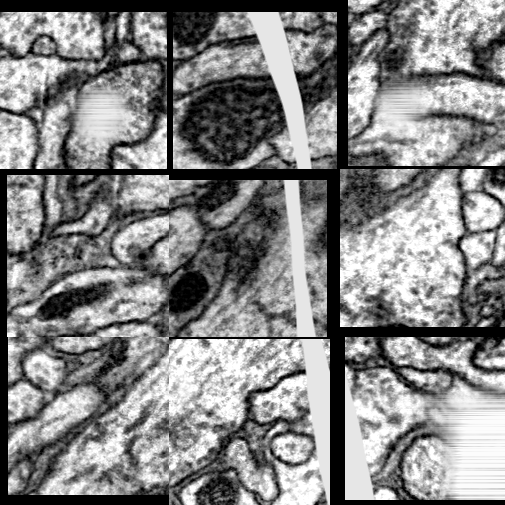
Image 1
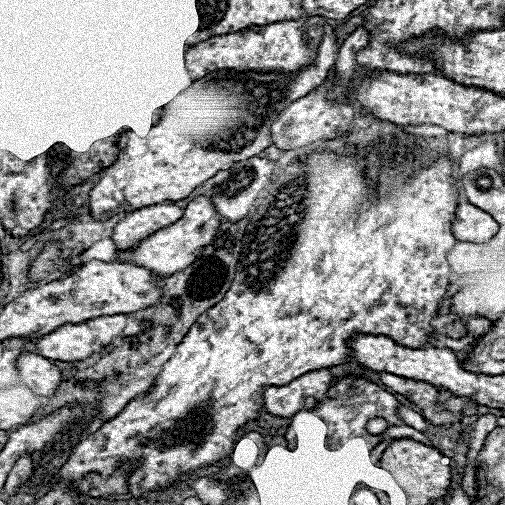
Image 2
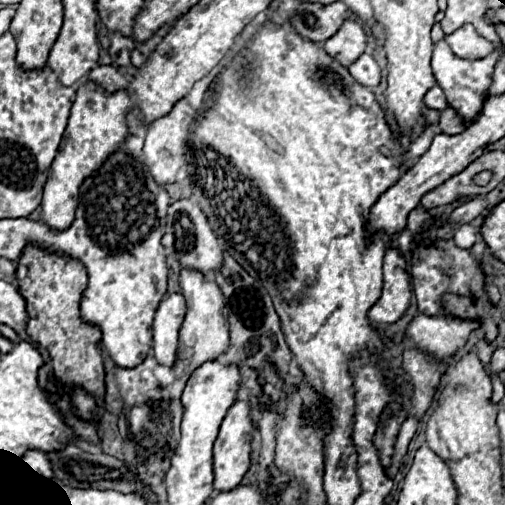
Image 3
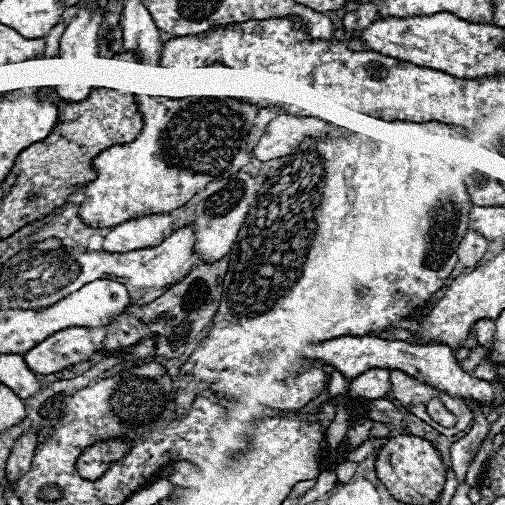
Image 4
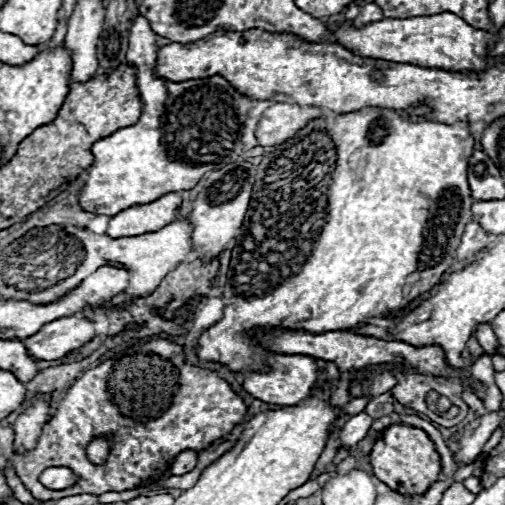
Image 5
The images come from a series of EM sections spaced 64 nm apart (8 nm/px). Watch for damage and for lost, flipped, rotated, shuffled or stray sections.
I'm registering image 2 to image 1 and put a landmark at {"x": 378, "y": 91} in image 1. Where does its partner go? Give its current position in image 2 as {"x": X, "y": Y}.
{"x": 356, "y": 96}

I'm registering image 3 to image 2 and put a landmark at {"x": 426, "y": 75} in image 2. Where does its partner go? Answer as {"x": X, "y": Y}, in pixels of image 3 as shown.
{"x": 191, "y": 12}

